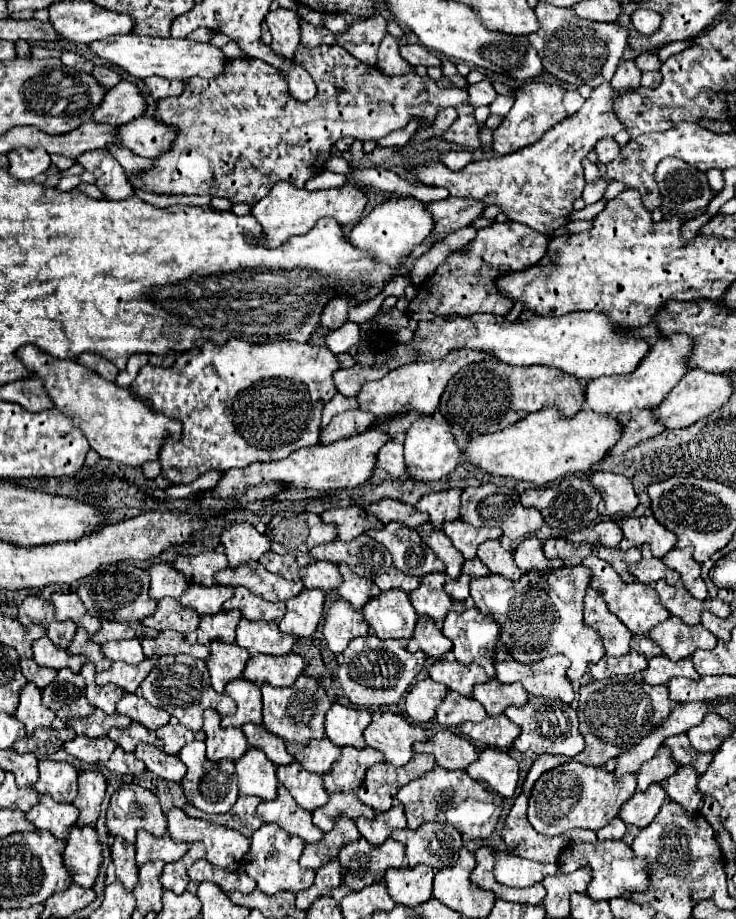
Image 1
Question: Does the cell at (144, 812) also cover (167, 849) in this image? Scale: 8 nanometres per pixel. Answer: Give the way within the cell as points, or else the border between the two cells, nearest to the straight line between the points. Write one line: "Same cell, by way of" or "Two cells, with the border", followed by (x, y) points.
Two cells, with the border (135, 844), (136, 834), (138, 830), (142, 829), (151, 832), (154, 836), (157, 837), (163, 836), (165, 833), (167, 833)

